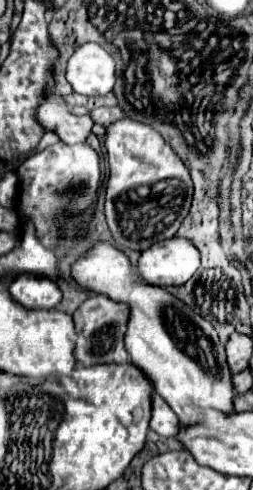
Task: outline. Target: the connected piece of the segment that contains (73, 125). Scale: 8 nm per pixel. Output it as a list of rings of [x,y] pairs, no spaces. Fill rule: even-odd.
[[[54,89],[46,91],[42,105],[38,105],[36,109],[36,117],[38,117],[38,123],[44,127],[44,131],[56,133],[58,139],[66,145],[84,143],[94,125],[90,115],[84,115],[84,117],[72,115],[62,95],[58,95]]]

